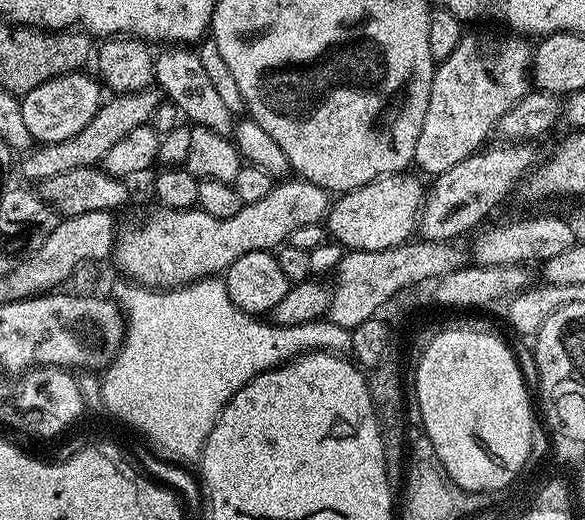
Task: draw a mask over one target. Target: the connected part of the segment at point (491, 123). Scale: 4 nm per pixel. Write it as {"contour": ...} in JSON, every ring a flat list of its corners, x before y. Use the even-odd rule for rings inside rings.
{"contour":[[483,32,480,36,471,36,464,34,461,42,457,46,457,50,453,50,453,54,449,54,449,58,438,61,435,77,431,83,431,93,429,94,429,110,425,110,425,122,421,122,421,134,417,134,417,146,415,147,414,167,419,167,420,173,428,172,428,177,434,178,440,176,445,170,449,170,449,166,457,166,457,162,461,162,465,158,469,158,473,153,480,151,488,143,487,135,496,131,497,125,501,117,508,112,518,100,522,100,529,91,529,73,532,71,532,45,527,45,522,35,507,34,511,36,490,36,489,33]]}

